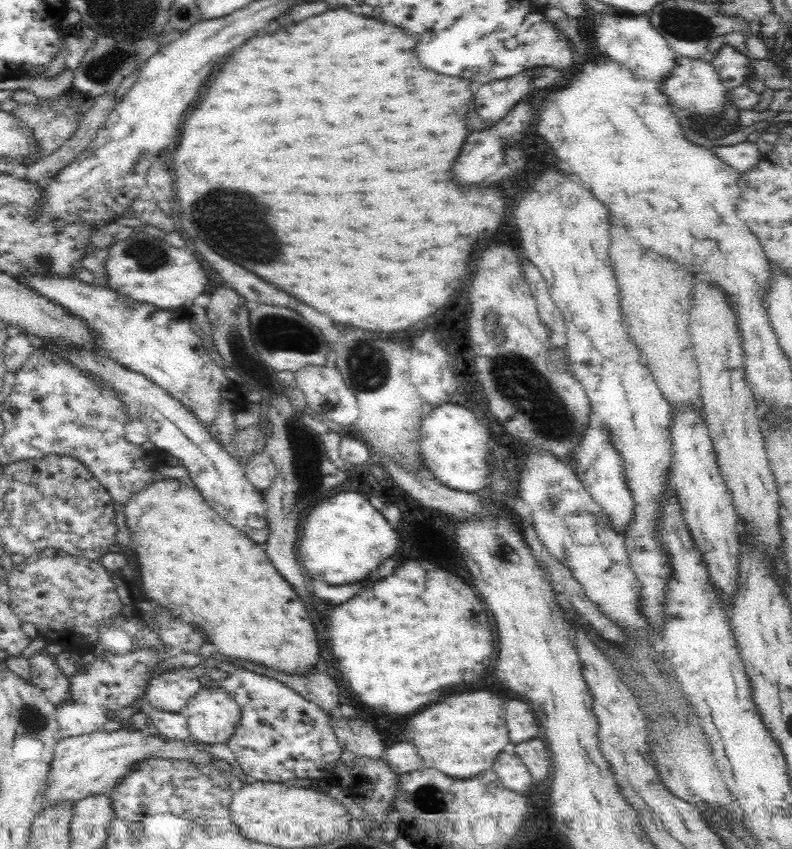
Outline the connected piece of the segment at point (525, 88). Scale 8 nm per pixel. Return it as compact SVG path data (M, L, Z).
M542 66L526 69L510 78L496 79L479 85L480 90L474 94L476 114L482 116L482 120L488 120L490 124L503 120L516 104L535 91L533 74L540 67Z

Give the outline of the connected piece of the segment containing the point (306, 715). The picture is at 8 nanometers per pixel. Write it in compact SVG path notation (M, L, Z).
M207 647L196 650L200 654L208 652L206 662L200 664L207 670L203 680L214 681L214 686L224 689L240 705L239 725L236 726L233 737L226 742L236 767L244 772L250 781L272 781L286 784L298 782L312 784L324 790L338 785L336 780L338 771L336 767L334 769L334 765L340 759L344 748L340 746L332 727L330 727L330 713L308 699L302 698L295 690L275 678L256 674L251 670L236 668L225 660L214 660L209 656L209 651L210 649Z

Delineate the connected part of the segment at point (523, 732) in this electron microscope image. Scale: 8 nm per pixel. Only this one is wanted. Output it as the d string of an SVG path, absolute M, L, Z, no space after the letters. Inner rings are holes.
M508 700L506 706L506 726L508 726L508 736L512 744L526 742L538 736L539 725L536 714L530 712L530 707L520 700Z

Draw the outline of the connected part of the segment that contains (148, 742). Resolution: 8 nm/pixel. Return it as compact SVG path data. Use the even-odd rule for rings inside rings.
M124 729L116 732L98 731L61 739L55 746L53 755L44 794L46 805L55 805L60 801L76 802L84 797L109 794L118 784L118 780L128 776L138 762L150 758L185 760L194 764L208 765L212 765L214 758L208 751L204 752L201 746L190 745L184 740L172 740L162 735L146 736L140 730L129 732Z

